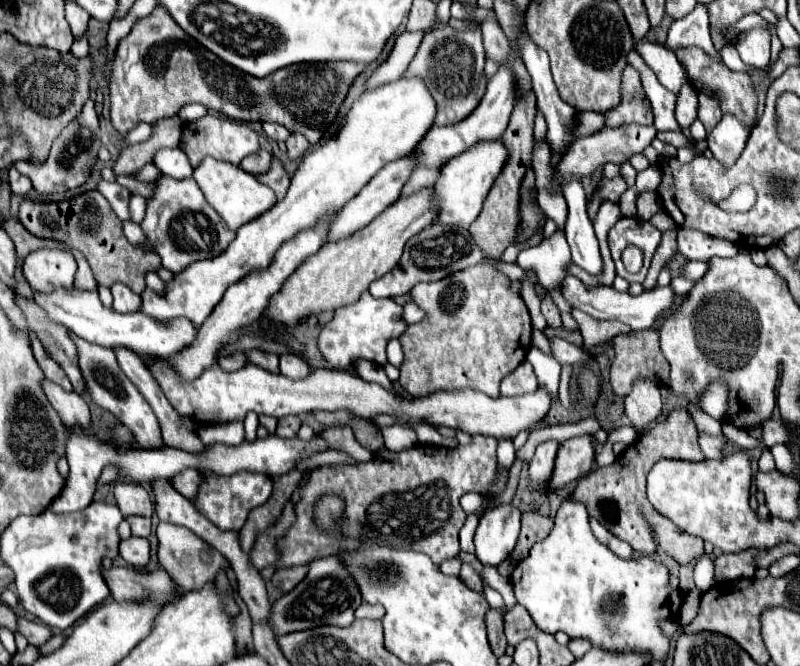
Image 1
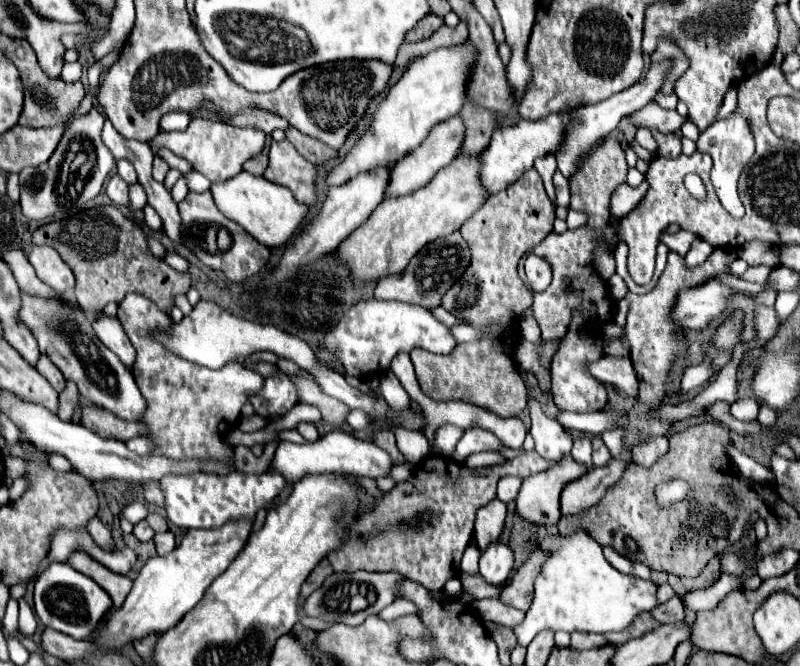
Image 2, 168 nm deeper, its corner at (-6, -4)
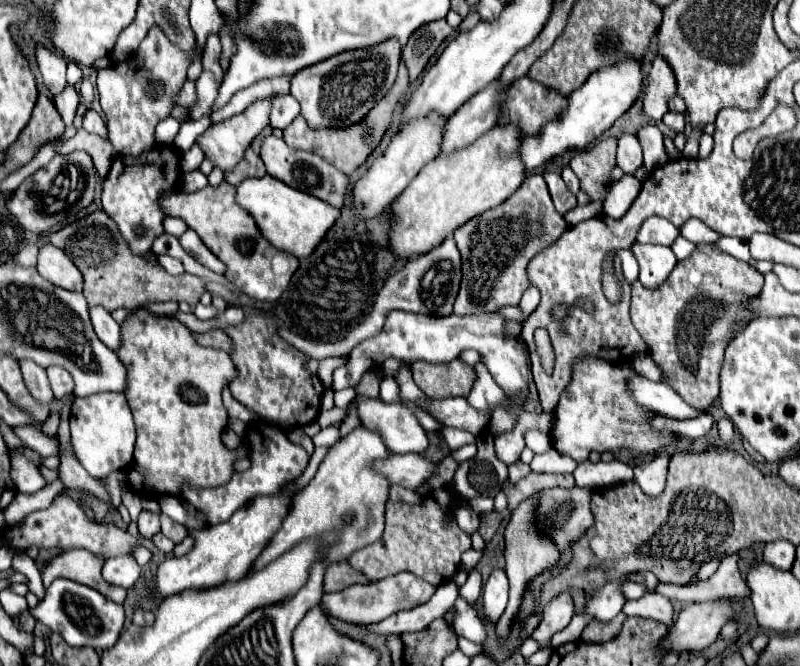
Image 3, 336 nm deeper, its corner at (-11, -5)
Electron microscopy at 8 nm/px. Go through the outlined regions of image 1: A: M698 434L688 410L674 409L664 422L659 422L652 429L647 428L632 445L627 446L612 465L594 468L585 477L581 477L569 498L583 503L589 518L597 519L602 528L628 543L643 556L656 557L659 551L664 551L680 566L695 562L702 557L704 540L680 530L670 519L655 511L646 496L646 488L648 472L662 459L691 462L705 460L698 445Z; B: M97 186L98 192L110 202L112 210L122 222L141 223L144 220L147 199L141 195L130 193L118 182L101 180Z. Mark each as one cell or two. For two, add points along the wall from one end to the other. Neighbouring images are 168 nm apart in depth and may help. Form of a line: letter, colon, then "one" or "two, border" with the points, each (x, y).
A: one
B: two, border (133, 194), (128, 201), (130, 218), (132, 220)

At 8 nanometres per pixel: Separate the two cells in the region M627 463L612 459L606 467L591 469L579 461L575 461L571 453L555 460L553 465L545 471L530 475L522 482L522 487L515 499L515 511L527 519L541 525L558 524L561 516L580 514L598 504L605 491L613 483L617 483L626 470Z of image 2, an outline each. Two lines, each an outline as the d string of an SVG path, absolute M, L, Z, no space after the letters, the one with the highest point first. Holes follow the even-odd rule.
M571 453L563 455L560 459L555 460L549 469L530 475L523 480L520 492L518 492L518 496L516 496L515 499L515 511L519 513L521 517L527 519L527 521L536 524L543 526L558 524L561 517L560 498L563 487L566 487L568 482L582 477L582 475L585 475L589 470L585 464L575 461Z
M613 458L606 467L593 467L582 477L568 482L561 492L561 516L580 514L597 505L607 488L620 480L626 466L626 462Z

